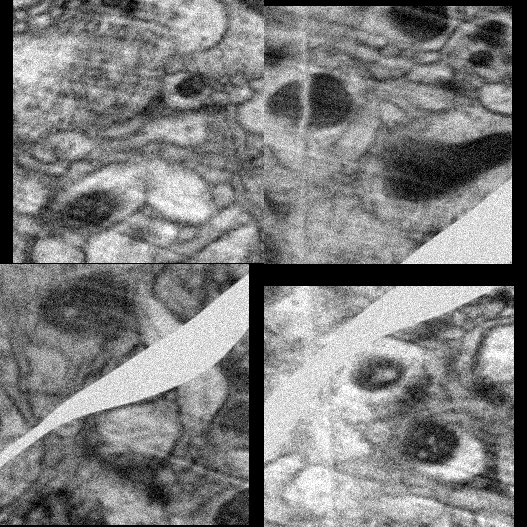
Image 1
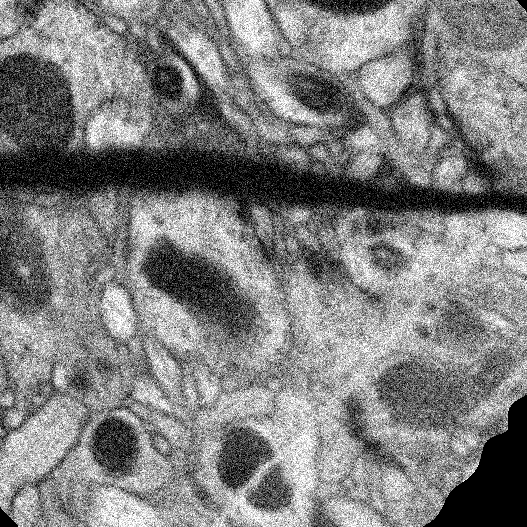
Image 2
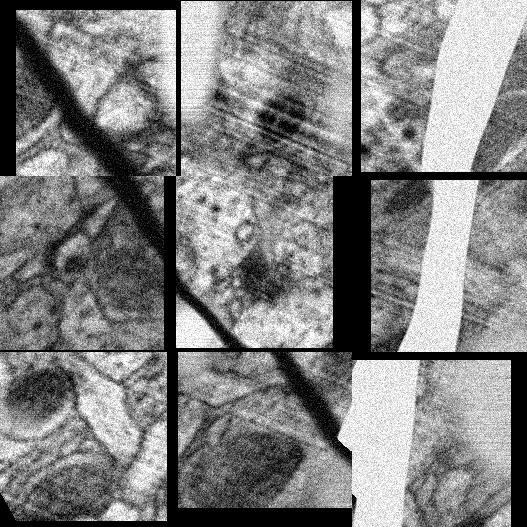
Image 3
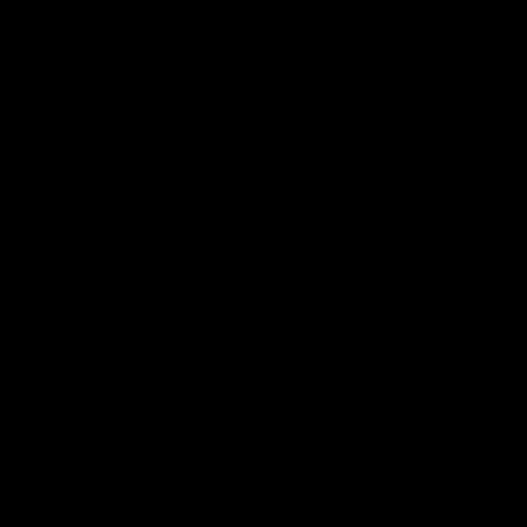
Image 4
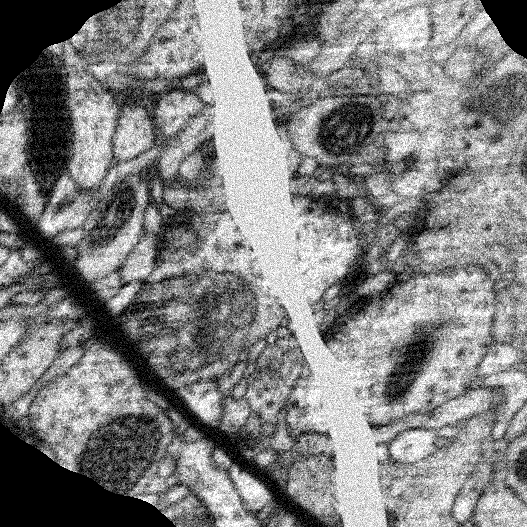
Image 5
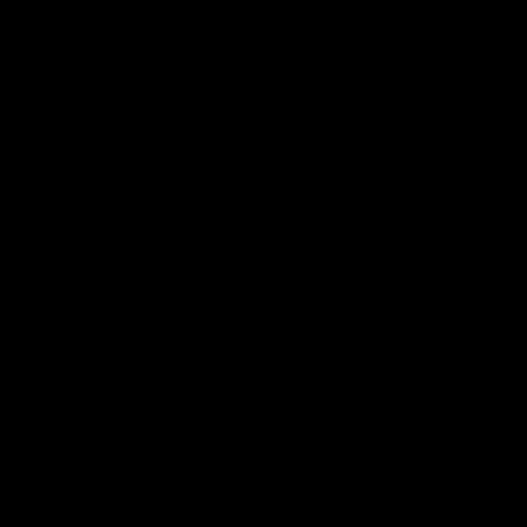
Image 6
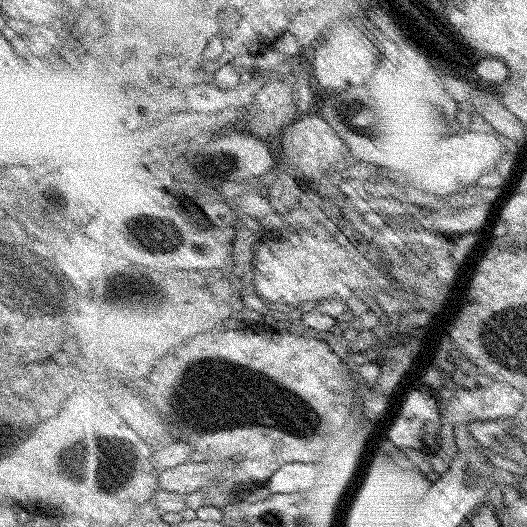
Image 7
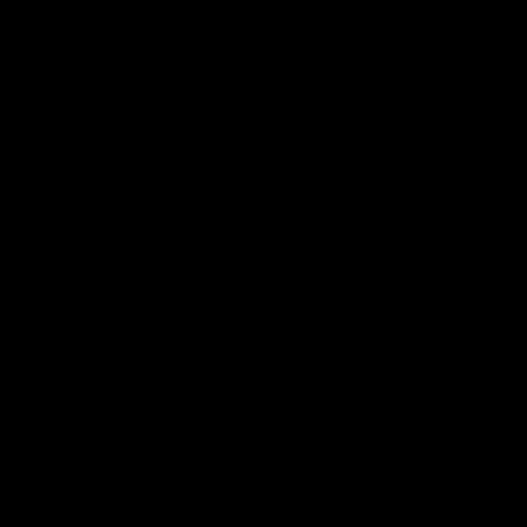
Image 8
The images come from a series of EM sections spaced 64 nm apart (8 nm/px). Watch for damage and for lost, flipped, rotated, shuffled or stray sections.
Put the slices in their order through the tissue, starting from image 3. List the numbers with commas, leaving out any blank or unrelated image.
3, 5, 2, 1, 7

